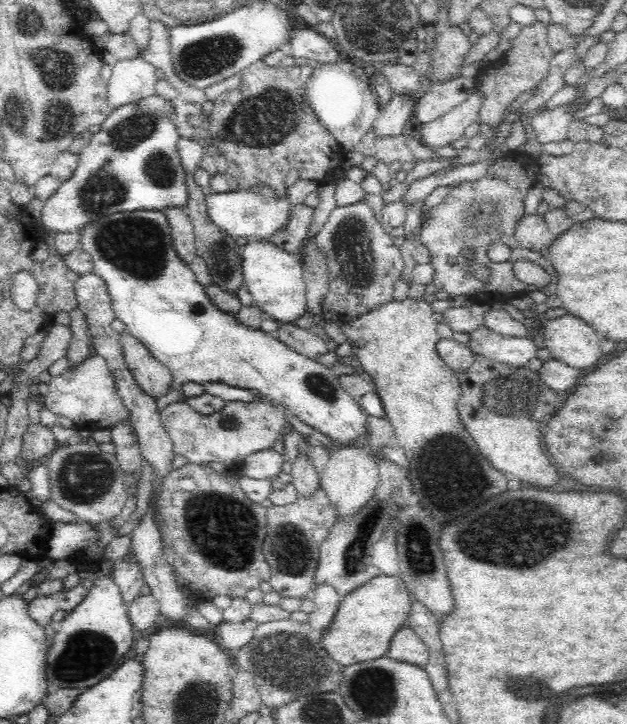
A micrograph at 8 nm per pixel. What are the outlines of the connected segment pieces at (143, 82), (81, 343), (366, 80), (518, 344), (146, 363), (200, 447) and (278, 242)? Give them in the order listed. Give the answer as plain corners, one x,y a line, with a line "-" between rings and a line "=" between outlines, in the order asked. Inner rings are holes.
143,57
118,61
112,66
107,84
107,103
113,109
128,101
135,101
138,97
155,94
154,87
159,80
156,70
=
72,309
70,315
71,344
63,359
66,361
65,370
76,370
86,358
92,356
92,346
88,338
88,327
82,311
=
334,62
319,64
306,84
308,104
346,152
352,151
353,146
371,130
379,111
376,98
370,90
370,78
370,70
364,70
349,62
=
486,326
470,334
468,346
478,356
514,368
527,367
536,358
538,346
526,337
502,337
=
129,333
121,336
123,356
127,369
138,390
156,403
173,389
171,370
156,360
148,348
=
263,398
261,401
244,403
227,401
220,412
212,416
198,414
184,400
166,404
159,413
166,438
172,444
173,456
182,456
186,464
206,465
212,461
222,462
228,468
239,464
263,450
270,450
282,440
286,428
287,411
=
304,204
290,209
288,220
282,228
272,232
266,241
290,255
297,255
302,246
302,240
306,238
313,220
313,210

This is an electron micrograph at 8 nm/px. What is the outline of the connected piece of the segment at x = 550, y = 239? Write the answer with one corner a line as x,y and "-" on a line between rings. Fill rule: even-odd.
535,215
525,216
517,224
516,240
522,248
532,252
546,252
555,241
555,236
546,225
544,218

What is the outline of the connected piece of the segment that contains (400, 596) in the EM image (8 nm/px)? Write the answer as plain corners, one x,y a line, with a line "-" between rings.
379,574
341,600
336,620
322,640
324,648
342,667
384,658
394,636
410,622
413,606
414,600
399,577

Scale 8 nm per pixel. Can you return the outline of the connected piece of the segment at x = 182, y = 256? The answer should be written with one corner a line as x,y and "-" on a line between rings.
170,210
164,214
171,229
174,251
178,259
189,268
196,258
192,224
184,211

